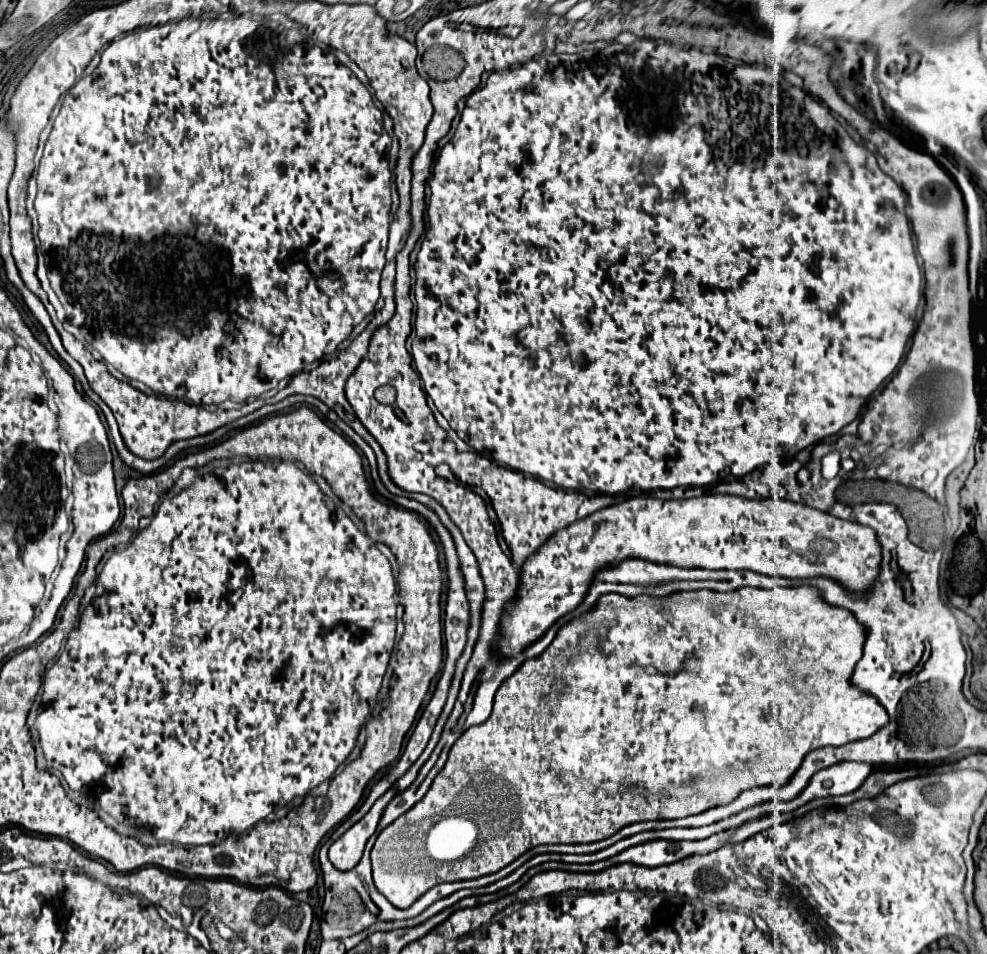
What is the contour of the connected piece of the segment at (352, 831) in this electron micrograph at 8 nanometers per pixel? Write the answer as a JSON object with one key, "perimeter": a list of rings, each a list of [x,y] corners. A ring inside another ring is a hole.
{"perimeter":[[[395,784],[371,806],[371,810],[357,822],[353,824],[341,838],[337,838],[331,848],[329,848],[329,860],[335,868],[339,870],[351,870],[363,856],[363,848],[367,844],[367,840],[373,836],[373,832],[377,830],[377,824],[387,808],[387,804],[391,802],[391,798],[399,792],[393,792]]]}

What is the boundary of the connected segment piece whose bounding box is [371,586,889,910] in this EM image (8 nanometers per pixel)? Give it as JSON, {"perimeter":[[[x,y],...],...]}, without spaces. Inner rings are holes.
{"perimeter":[[[795,586],[795,588],[773,588],[773,590],[761,590],[761,588],[737,588],[737,590],[731,590],[731,592],[713,592],[713,590],[695,590],[695,592],[673,592],[669,596],[663,596],[663,598],[657,598],[657,596],[635,596],[635,598],[627,598],[627,596],[617,596],[617,594],[603,594],[597,604],[583,612],[581,616],[573,618],[571,622],[567,622],[555,636],[555,640],[549,644],[549,648],[537,656],[537,658],[529,658],[525,660],[517,672],[513,676],[509,676],[497,690],[495,694],[495,704],[493,704],[493,712],[491,716],[483,722],[483,724],[477,724],[469,730],[465,730],[465,734],[453,744],[451,752],[449,752],[449,760],[445,764],[445,768],[437,774],[437,778],[433,780],[429,792],[423,796],[421,802],[417,802],[409,812],[405,812],[405,816],[399,816],[393,824],[389,824],[379,836],[377,836],[377,842],[371,850],[371,862],[373,862],[373,882],[377,886],[377,890],[397,908],[409,908],[421,894],[425,894],[429,888],[433,888],[435,884],[441,884],[441,882],[459,882],[459,880],[473,880],[473,878],[481,878],[481,876],[487,876],[487,874],[495,874],[499,872],[503,866],[511,864],[513,860],[517,860],[521,854],[525,854],[529,848],[535,848],[539,844],[581,844],[581,842],[597,842],[597,840],[605,840],[609,836],[613,836],[615,832],[619,832],[621,828],[629,826],[629,824],[635,824],[635,822],[647,822],[647,820],[675,820],[675,818],[685,818],[685,816],[693,816],[693,814],[701,814],[701,812],[707,812],[715,806],[725,806],[729,802],[733,802],[741,792],[745,790],[751,790],[751,788],[761,788],[761,786],[785,786],[789,784],[789,780],[795,776],[797,768],[801,766],[803,758],[813,752],[813,750],[819,750],[819,748],[825,748],[825,746],[843,746],[847,742],[855,742],[855,740],[863,740],[863,738],[869,738],[871,734],[875,734],[881,726],[887,724],[889,716],[885,712],[885,708],[877,702],[875,696],[869,696],[867,692],[861,692],[853,682],[851,682],[851,676],[855,672],[855,664],[861,660],[861,654],[863,654],[863,644],[865,644],[865,638],[867,638],[867,628],[845,608],[835,608],[833,604],[825,604],[825,600],[821,600],[821,594],[813,588],[813,586]],[[447,816],[463,816],[463,818],[469,818],[471,822],[477,824],[479,828],[479,838],[477,838],[477,844],[475,848],[461,860],[457,862],[435,862],[427,852],[425,852],[425,834],[427,830],[437,824],[441,818],[447,818]]]}

